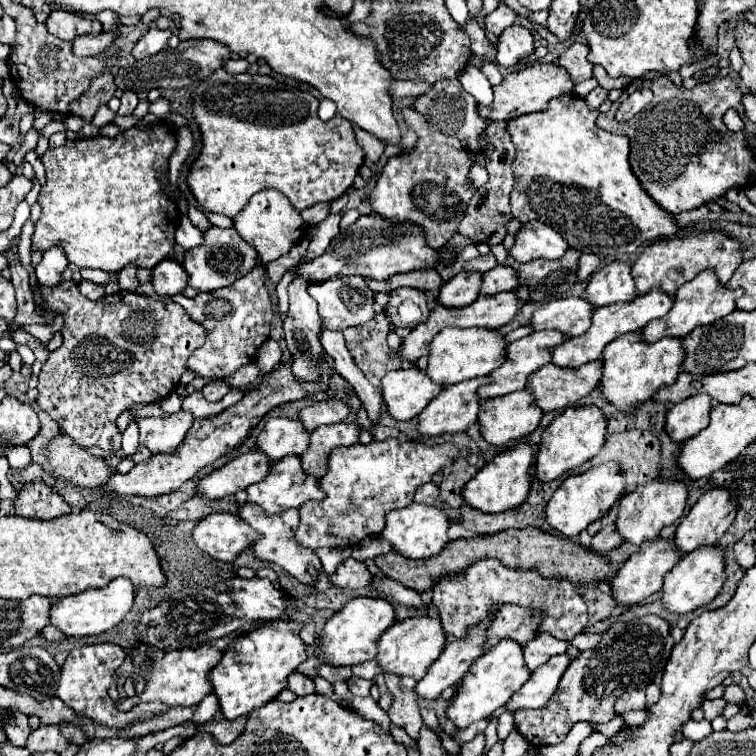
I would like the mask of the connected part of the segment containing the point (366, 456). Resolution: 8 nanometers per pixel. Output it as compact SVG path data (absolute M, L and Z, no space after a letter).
M387 438L371 444L337 446L329 458L329 470L319 480L325 490L325 500L309 500L299 508L301 524L295 534L305 548L347 548L367 536L375 536L385 528L385 514L395 508L405 508L421 484L427 484L433 474L441 472L457 460L457 446L439 444L425 446L417 440Z

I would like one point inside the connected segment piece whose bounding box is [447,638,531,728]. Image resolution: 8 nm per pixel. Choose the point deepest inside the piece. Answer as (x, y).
(499, 673)

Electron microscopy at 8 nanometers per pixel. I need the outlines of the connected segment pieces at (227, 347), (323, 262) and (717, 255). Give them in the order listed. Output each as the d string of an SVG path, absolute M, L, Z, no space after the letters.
M259 262L249 274L233 282L231 286L217 288L213 292L201 292L195 298L187 298L183 294L175 296L175 302L179 302L185 312L207 332L205 344L187 360L187 370L195 372L197 378L223 380L237 368L255 360L257 348L269 338L271 322L277 314L265 286L265 274L265 266Z
M369 214L359 216L355 224L351 224L337 238L333 238L325 254L315 258L313 262L303 264L297 270L297 276L305 276L311 282L325 282L331 276L353 276L353 274L359 274L363 278L387 280L393 274L433 268L437 264L453 266L455 256L457 256L455 252L449 252L445 248L433 250L425 242L425 232L421 232L421 228L413 226L411 222L389 222L379 214Z
M711 230L705 234L697 234L697 236L695 234L683 236L683 238L675 236L669 240L657 240L649 244L633 264L633 278L635 278L637 294L645 294L655 286L663 288L667 294L675 294L679 286L693 280L705 268L715 268L717 278L725 284L729 282L729 278L733 276L733 272L737 270L741 262L743 262L741 242L727 236L725 232Z

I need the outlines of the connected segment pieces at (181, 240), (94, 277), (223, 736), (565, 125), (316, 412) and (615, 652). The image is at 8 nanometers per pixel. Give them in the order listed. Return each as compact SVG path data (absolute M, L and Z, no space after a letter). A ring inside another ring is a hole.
M183 216L177 226L177 232L175 232L175 242L179 246L183 246L185 250L189 250L203 242L203 232L199 228L195 228L187 216Z
M81 270L81 276L83 276L83 280L89 280L95 284L101 284L101 286L107 286L109 282L119 278L119 274L105 274L101 270Z
M221 712L207 724L201 724L199 730L207 730L209 734L213 734L213 738L221 744L229 744L233 742L241 730L245 730L245 722L247 718L239 718L239 720L227 720Z
M563 94L549 102L545 112L533 112L507 122L507 132L515 144L515 160L513 160L513 192L511 192L511 208L513 218L521 224L529 220L545 222L553 226L571 248L579 252L589 252L597 256L619 256L633 254L635 248L643 246L643 242L655 240L659 236L671 236L679 230L673 216L659 208L641 188L637 178L631 172L627 154L629 154L629 138L609 134L597 128L595 118L599 112L591 112L583 98L571 94Z
M331 398L331 400L315 402L313 406L303 408L299 414L299 420L303 422L305 430L313 432L323 424L335 424L345 420L347 416L349 416L349 406L345 402L339 402L337 398Z
M647 614L631 620L613 622L603 634L603 646L581 652L567 666L557 692L539 710L515 712L515 728L529 740L531 746L559 744L565 740L573 724L577 722L609 722L615 718L613 702L625 690L645 690L649 684L659 684L665 664L673 650L671 626L667 620Z

